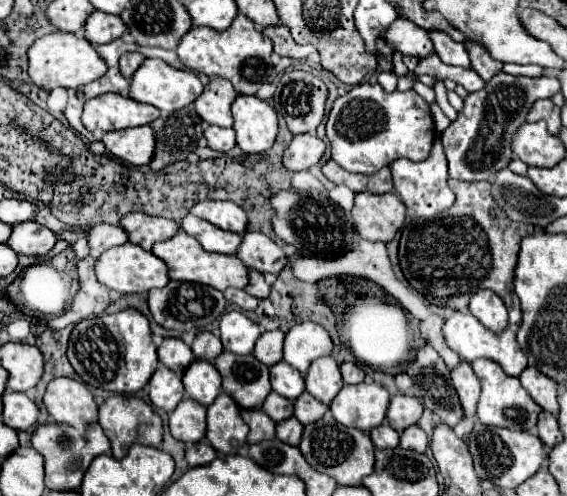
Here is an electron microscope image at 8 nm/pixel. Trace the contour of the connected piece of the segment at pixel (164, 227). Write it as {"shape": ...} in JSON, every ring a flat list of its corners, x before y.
{"shape":[[128,213,120,219,120,225,124,231,128,231,128,237,132,243,140,245,146,251,152,251,154,243,170,239,174,233,180,231,180,223,166,217,154,217,146,213]]}

